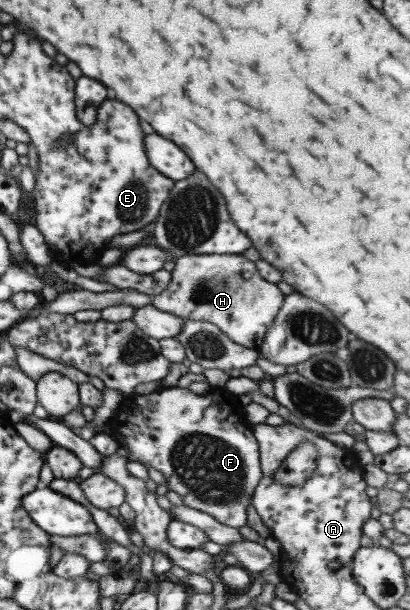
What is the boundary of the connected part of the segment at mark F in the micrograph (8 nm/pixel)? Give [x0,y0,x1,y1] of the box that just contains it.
[107,387,263,528]

